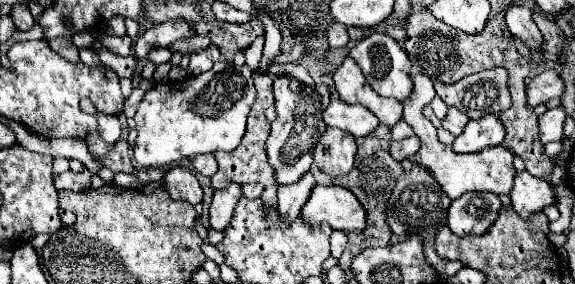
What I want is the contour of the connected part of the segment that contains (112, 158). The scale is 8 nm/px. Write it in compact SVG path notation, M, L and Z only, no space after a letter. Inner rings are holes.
M123 138L123 140L119 140L119 142L115 144L113 152L101 160L101 162L103 162L103 166L107 166L109 170L113 170L115 174L119 174L119 172L133 174L133 172L135 172L135 168L133 168L133 164L131 164L131 160L129 160L129 154L127 154L127 148L129 148L129 146L130 145L127 144L127 140L125 140L125 138Z

